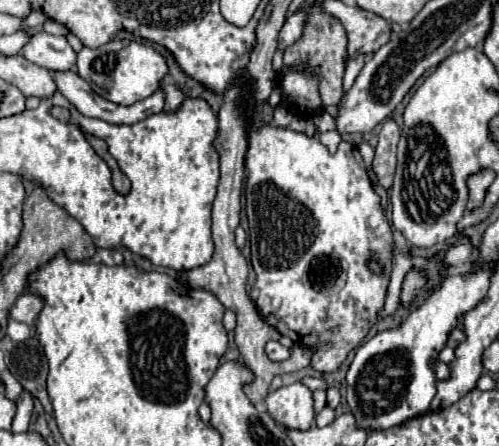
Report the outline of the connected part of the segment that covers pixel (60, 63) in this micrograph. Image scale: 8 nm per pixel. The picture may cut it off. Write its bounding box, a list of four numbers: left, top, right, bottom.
[22,31,76,71]

